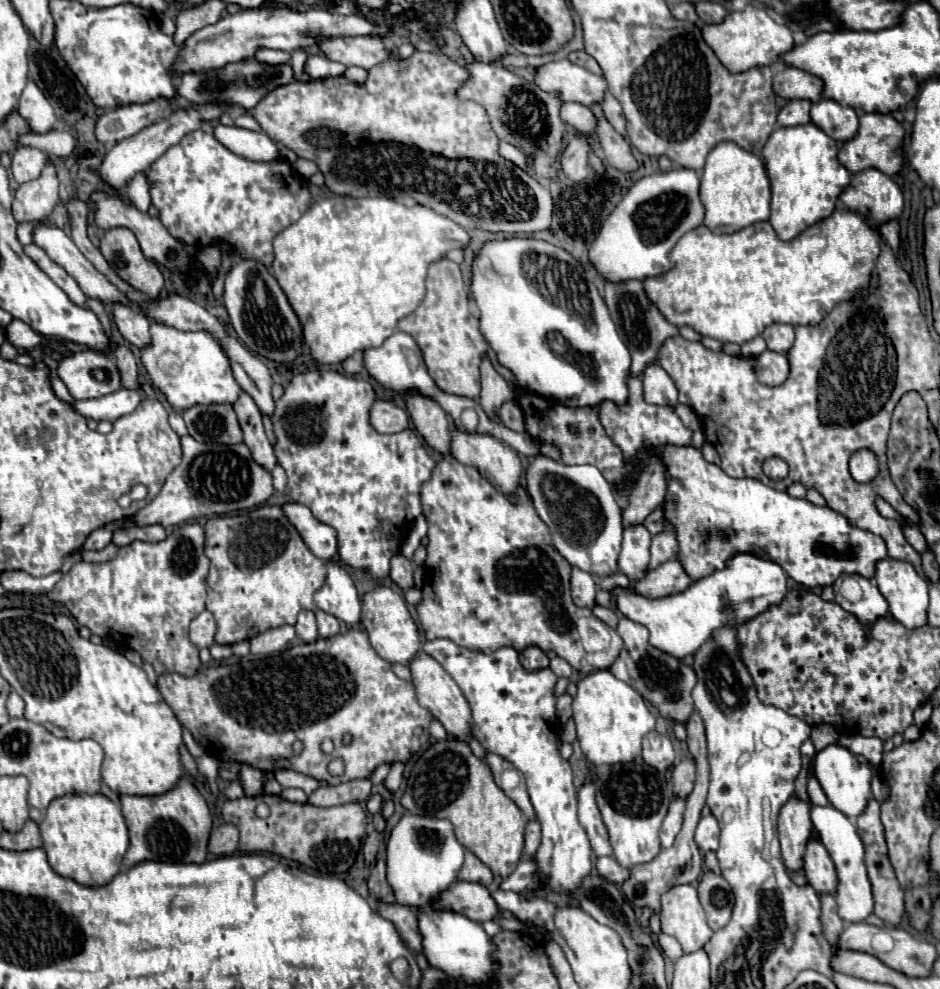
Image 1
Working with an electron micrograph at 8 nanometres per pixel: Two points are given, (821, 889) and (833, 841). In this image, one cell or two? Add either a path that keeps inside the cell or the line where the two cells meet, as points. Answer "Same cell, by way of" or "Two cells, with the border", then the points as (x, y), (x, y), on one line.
Two cells, with the border (819, 840), (824, 844), (826, 851), (828, 851), (830, 857), (832, 858), (832, 861), (834, 861), (834, 865), (838, 874), (839, 885), (835, 896)

